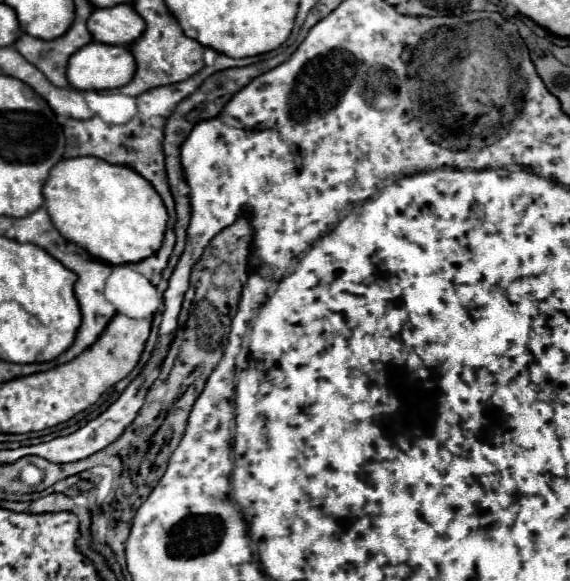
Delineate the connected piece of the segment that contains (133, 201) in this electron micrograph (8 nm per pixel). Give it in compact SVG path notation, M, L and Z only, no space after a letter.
M99 157L61 159L43 187L45 209L59 233L91 257L109 265L137 263L163 243L167 209L155 187L125 165L111 165Z

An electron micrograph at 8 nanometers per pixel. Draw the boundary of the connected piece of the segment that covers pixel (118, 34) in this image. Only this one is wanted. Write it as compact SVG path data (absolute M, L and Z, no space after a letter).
M129 3L109 9L95 9L87 21L95 41L107 45L131 45L143 33L143 17Z

